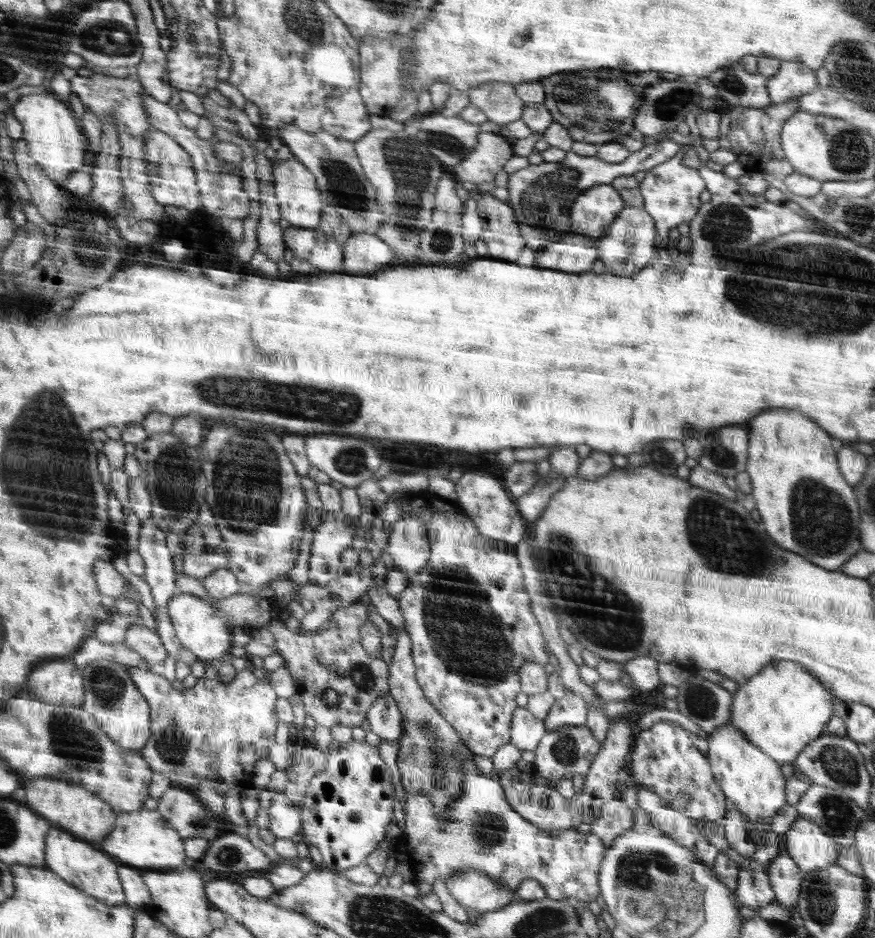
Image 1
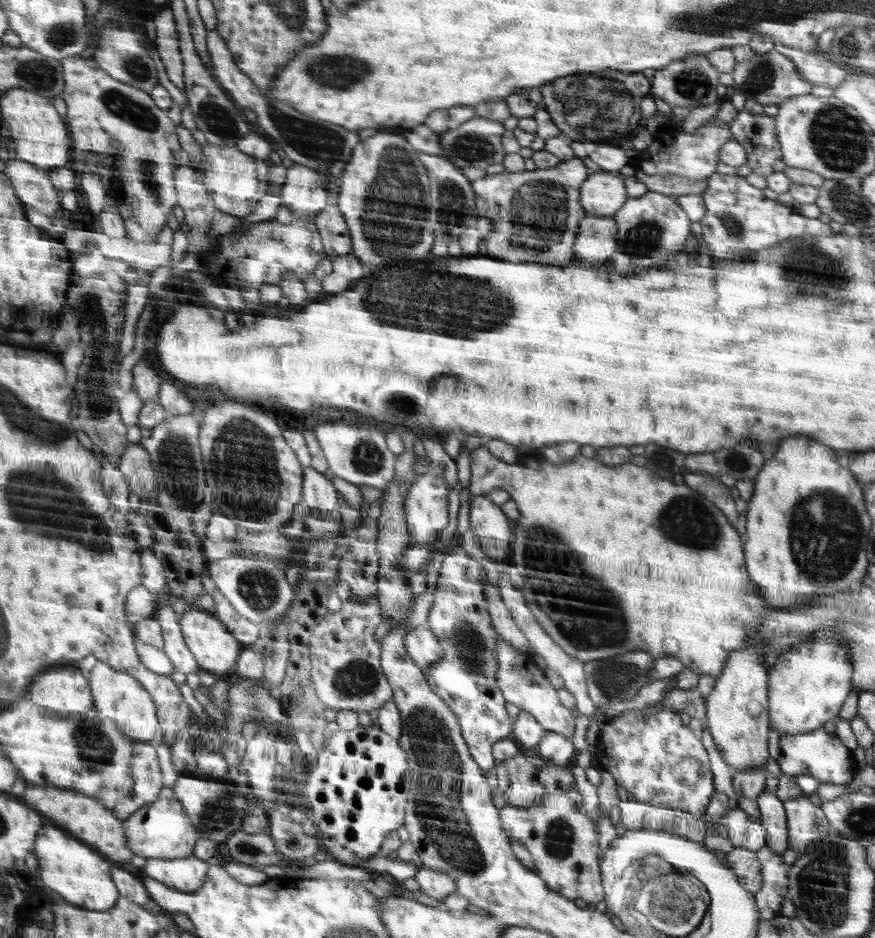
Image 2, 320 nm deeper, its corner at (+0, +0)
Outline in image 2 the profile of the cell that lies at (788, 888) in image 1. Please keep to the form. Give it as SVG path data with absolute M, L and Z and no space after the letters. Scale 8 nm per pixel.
M762 792L756 799L761 814L760 821L767 830L765 846L770 847L776 854L782 855L788 848L789 829L785 813L785 803L778 799L778 792Z

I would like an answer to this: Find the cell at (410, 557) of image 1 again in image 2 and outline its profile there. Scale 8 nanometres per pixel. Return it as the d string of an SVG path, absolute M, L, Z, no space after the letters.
M432 472L418 477L410 486L405 500L405 522L409 526L412 544L426 544L436 538L436 532L448 524L447 482Z

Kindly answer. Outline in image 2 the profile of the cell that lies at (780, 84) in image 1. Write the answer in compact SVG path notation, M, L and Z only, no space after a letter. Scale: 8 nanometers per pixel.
M774 42L774 50L790 59L796 65L797 72L809 80L813 86L824 85L835 88L842 84L847 75L851 73L828 55L820 56L817 52L808 54L798 48L778 44L778 42Z

